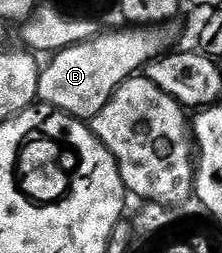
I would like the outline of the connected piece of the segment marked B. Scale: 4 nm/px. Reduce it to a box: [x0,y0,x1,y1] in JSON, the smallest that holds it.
[37,22,181,122]

